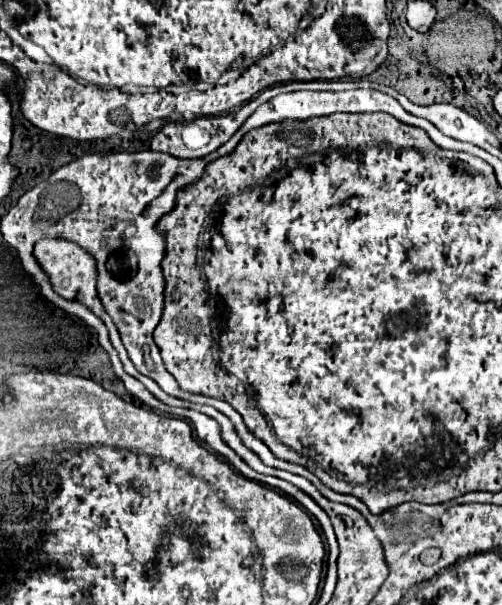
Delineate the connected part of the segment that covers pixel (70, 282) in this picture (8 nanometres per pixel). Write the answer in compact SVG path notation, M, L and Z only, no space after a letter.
M42 238L34 246L34 256L38 258L40 266L50 274L52 286L60 296L82 300L108 328L114 324L108 312L104 310L100 296L96 294L96 260L92 258L92 254L88 254L86 250L80 250L76 242L68 242L66 238Z

